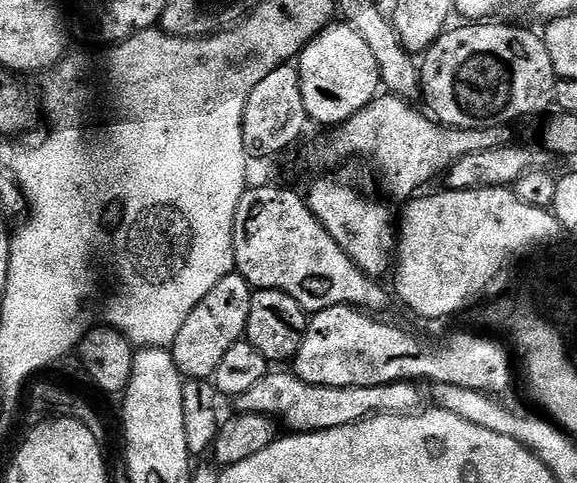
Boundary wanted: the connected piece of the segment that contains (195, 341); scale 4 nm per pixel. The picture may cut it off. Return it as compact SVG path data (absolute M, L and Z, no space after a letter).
M234 273L223 277L223 281L219 281L219 285L215 285L215 289L211 289L211 293L207 293L207 297L203 297L195 309L191 309L191 317L187 317L183 329L179 329L179 337L175 337L171 348L173 360L182 377L186 380L212 380L227 349L245 339L253 292L254 288L249 286L248 281Z

